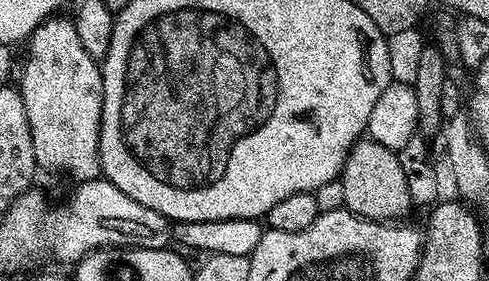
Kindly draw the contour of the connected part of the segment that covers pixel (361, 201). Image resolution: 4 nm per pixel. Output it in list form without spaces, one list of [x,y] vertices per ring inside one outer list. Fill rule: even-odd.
[[[362,137],[351,149],[341,170],[341,199],[344,210],[359,216],[361,219],[373,219],[377,223],[392,223],[404,220],[409,206],[414,206],[413,194],[409,192],[410,176],[407,167],[401,164],[402,156],[376,143],[374,139]]]

